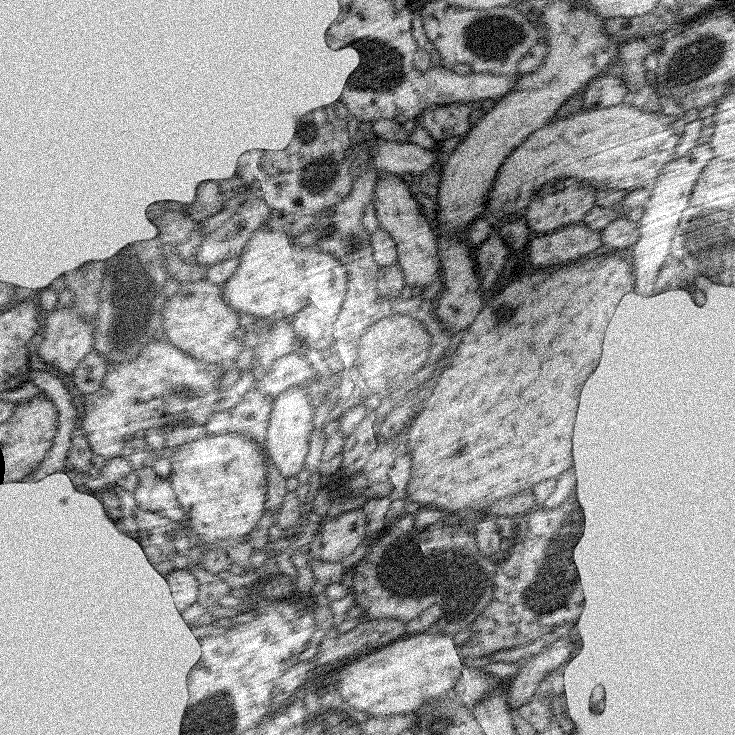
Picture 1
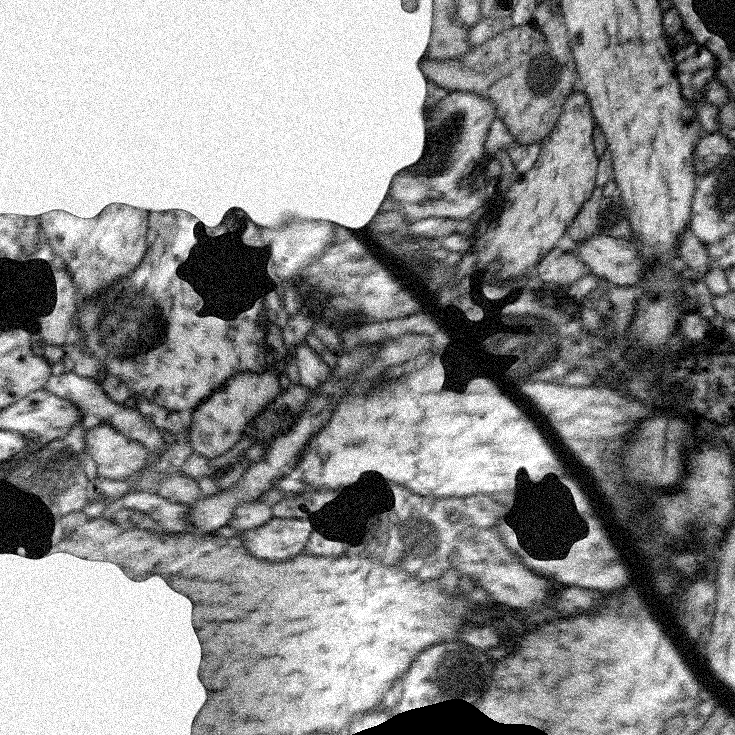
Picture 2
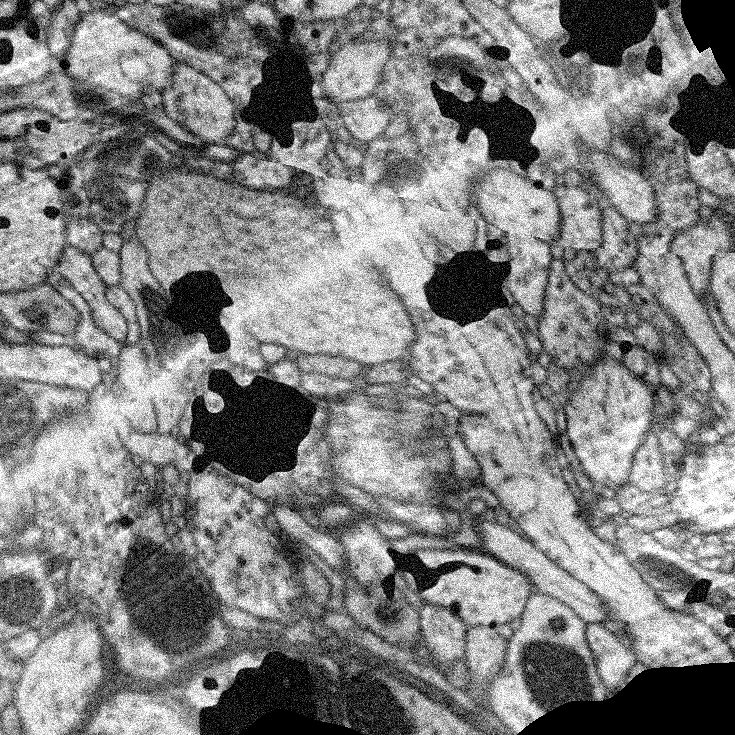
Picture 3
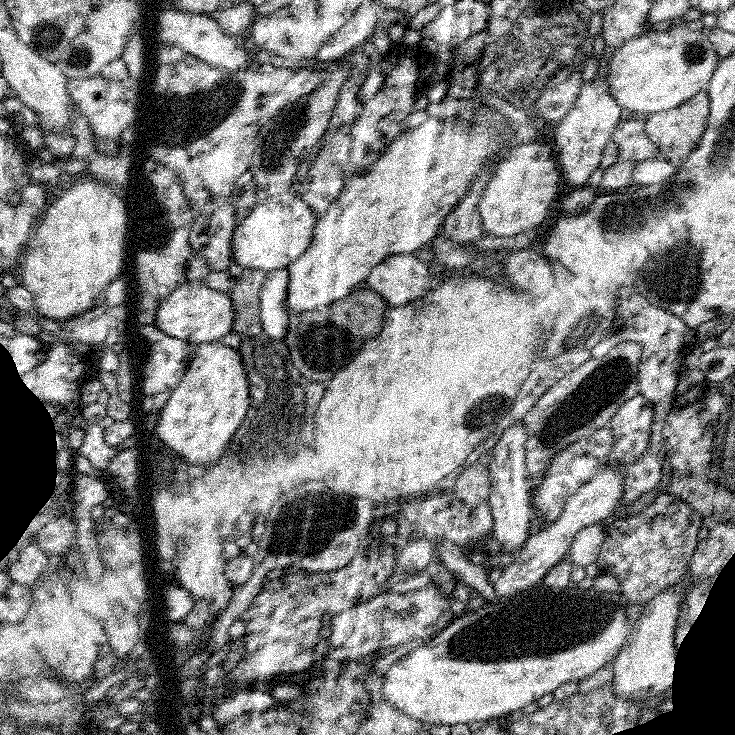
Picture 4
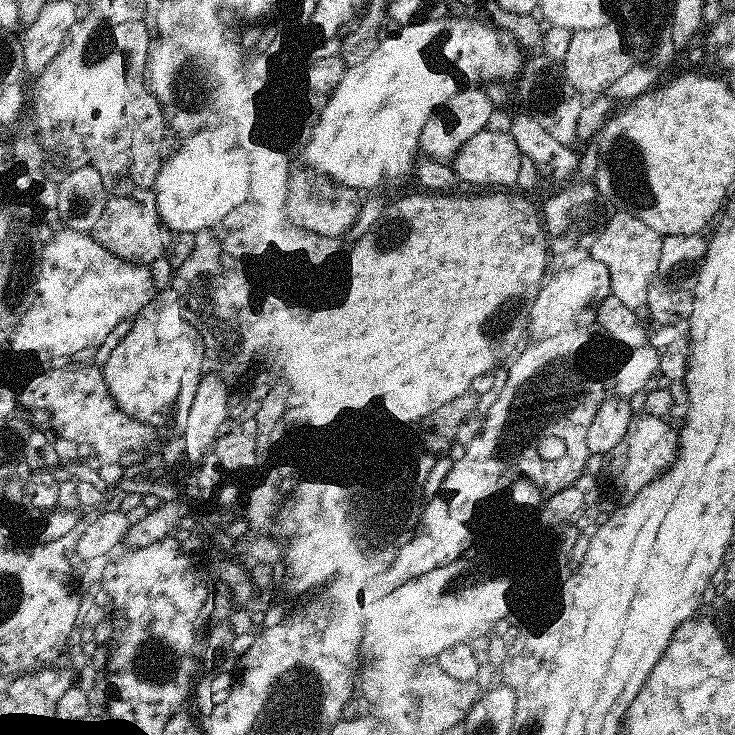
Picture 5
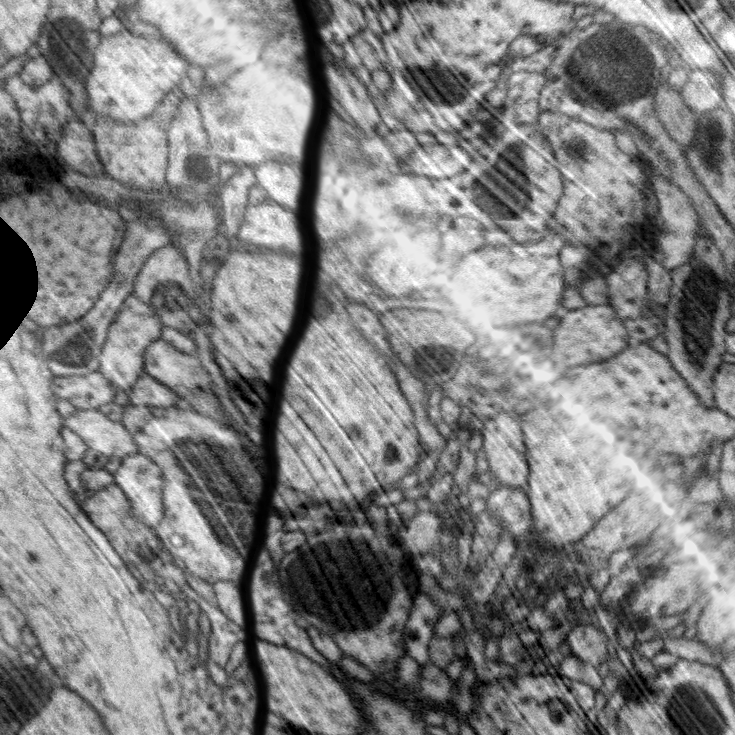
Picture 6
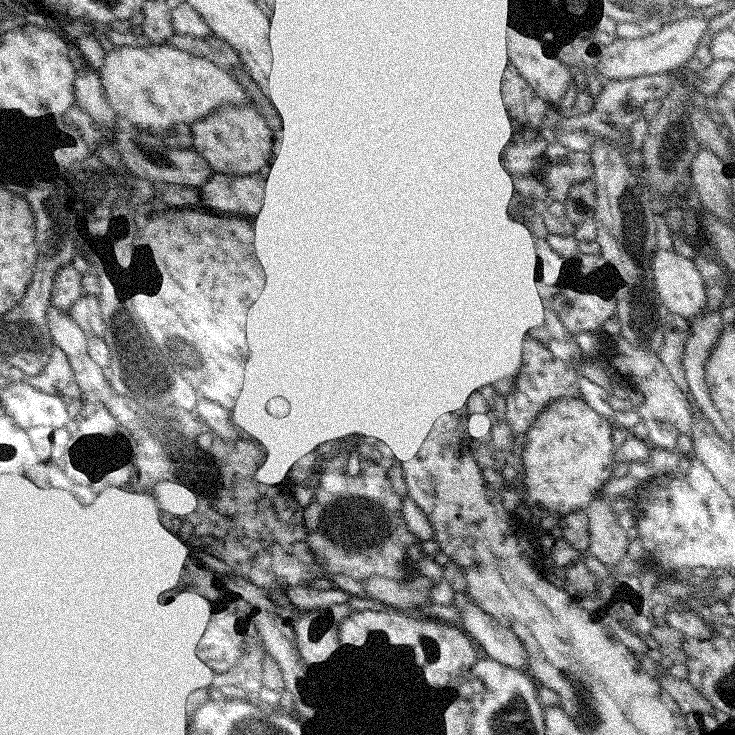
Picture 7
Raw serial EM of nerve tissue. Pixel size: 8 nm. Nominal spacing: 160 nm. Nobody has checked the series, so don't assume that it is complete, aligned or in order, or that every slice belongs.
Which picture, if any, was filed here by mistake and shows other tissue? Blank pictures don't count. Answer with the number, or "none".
2

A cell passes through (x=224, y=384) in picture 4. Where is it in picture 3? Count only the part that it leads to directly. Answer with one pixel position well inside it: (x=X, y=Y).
(x=602, y=427)

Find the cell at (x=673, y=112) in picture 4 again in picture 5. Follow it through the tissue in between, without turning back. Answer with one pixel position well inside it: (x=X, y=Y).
(x=594, y=59)

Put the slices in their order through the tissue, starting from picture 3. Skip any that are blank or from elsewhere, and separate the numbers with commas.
3, 7, 1, 6, 5, 4

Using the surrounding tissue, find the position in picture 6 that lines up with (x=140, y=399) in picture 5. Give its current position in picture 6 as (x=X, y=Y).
(x=572, y=497)

